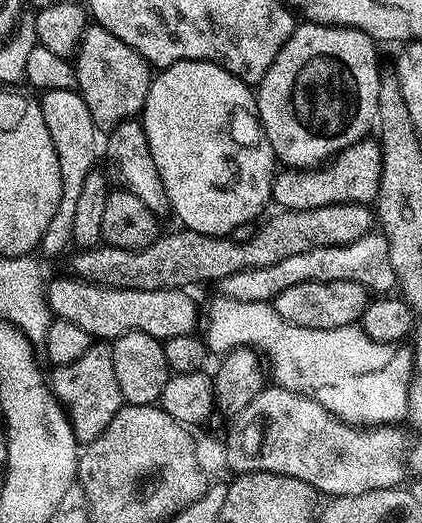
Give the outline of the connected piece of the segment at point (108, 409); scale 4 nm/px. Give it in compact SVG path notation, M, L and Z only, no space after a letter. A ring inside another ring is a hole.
M97 341L86 355L79 357L79 361L62 363L52 368L51 390L68 415L69 424L73 427L73 436L77 438L78 444L95 441L95 437L99 437L99 433L107 429L111 417L115 417L117 410L123 406L112 353L112 346Z

